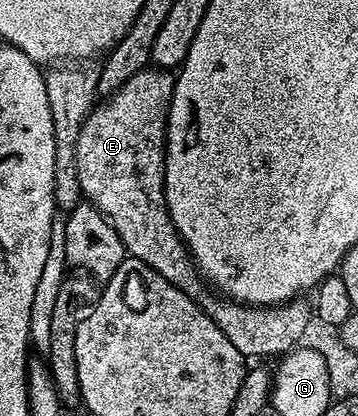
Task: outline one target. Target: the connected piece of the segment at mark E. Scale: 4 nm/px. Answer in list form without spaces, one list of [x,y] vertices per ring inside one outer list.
[[[148,67],[137,71],[133,79],[124,83],[110,97],[100,100],[84,119],[81,135],[77,135],[77,180],[83,197],[100,209],[110,225],[115,228],[121,243],[130,256],[141,259],[157,275],[161,275],[173,287],[189,296],[202,298],[205,282],[195,268],[195,262],[187,246],[179,237],[177,227],[167,210],[163,180],[165,179],[165,155],[167,154],[167,116],[175,77],[166,69]]]

